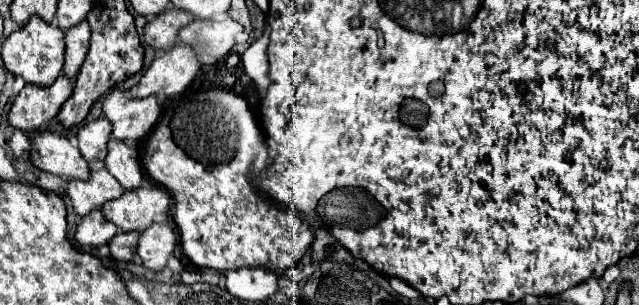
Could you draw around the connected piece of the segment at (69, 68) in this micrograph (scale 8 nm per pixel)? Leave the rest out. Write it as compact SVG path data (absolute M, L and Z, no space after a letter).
M84 18L80 24L72 26L66 32L66 64L64 64L64 74L74 78L86 58L88 52L88 42L90 42L90 26L88 20Z

